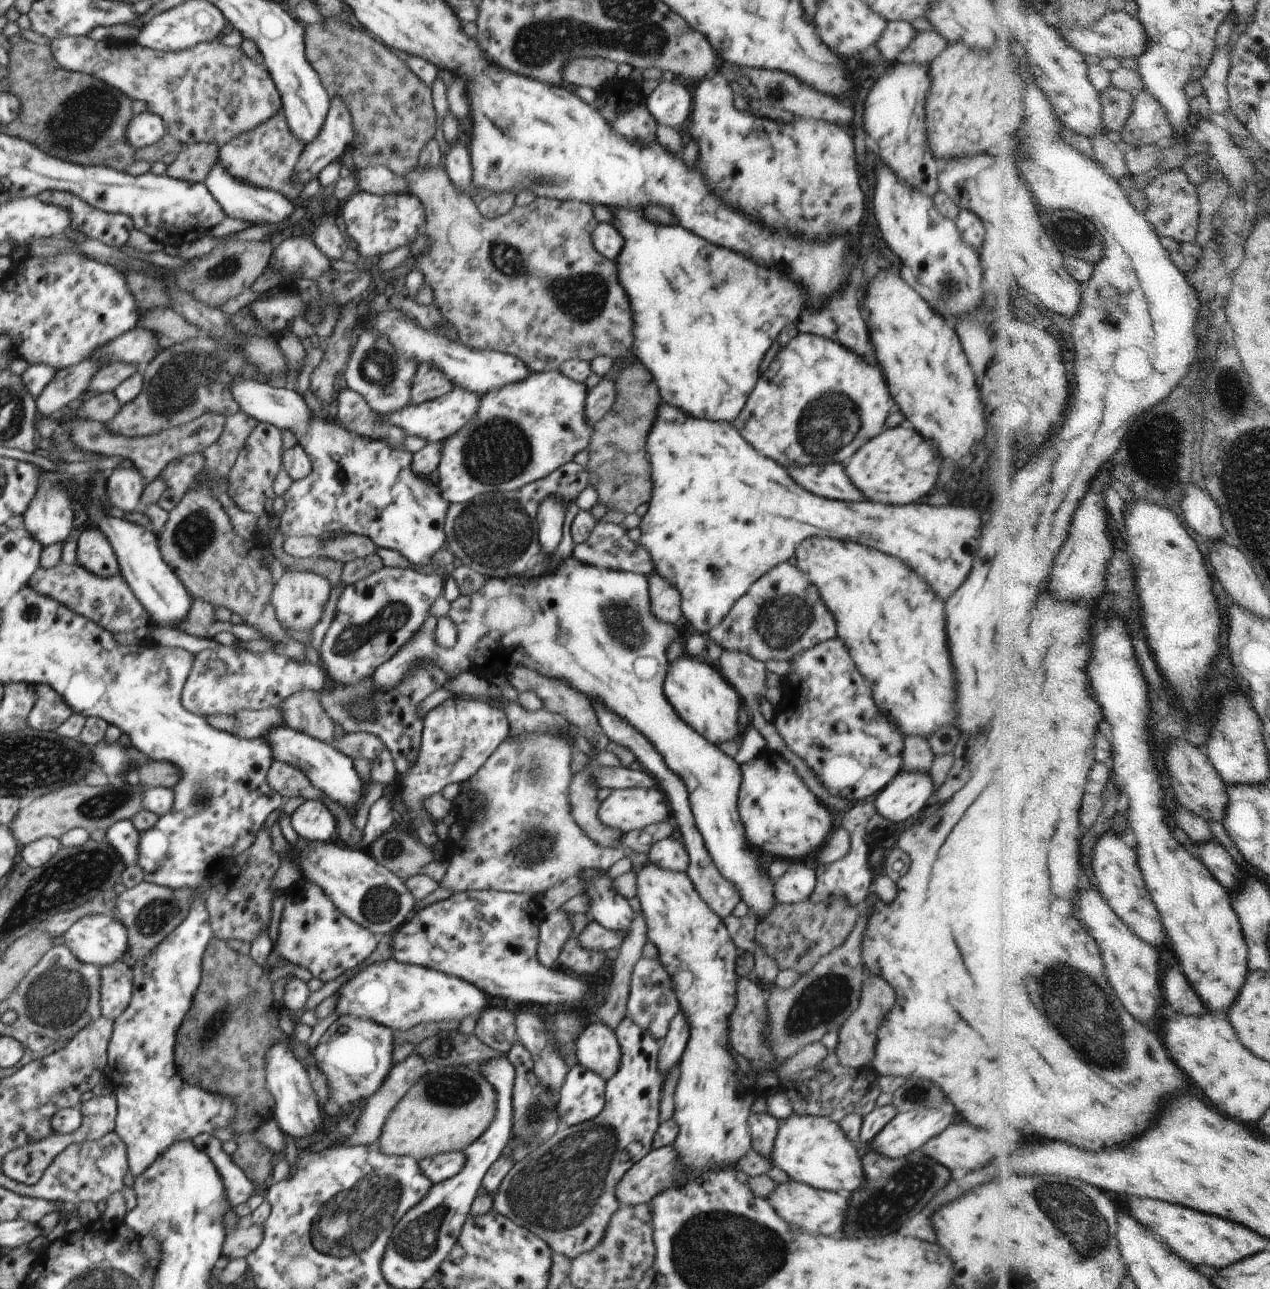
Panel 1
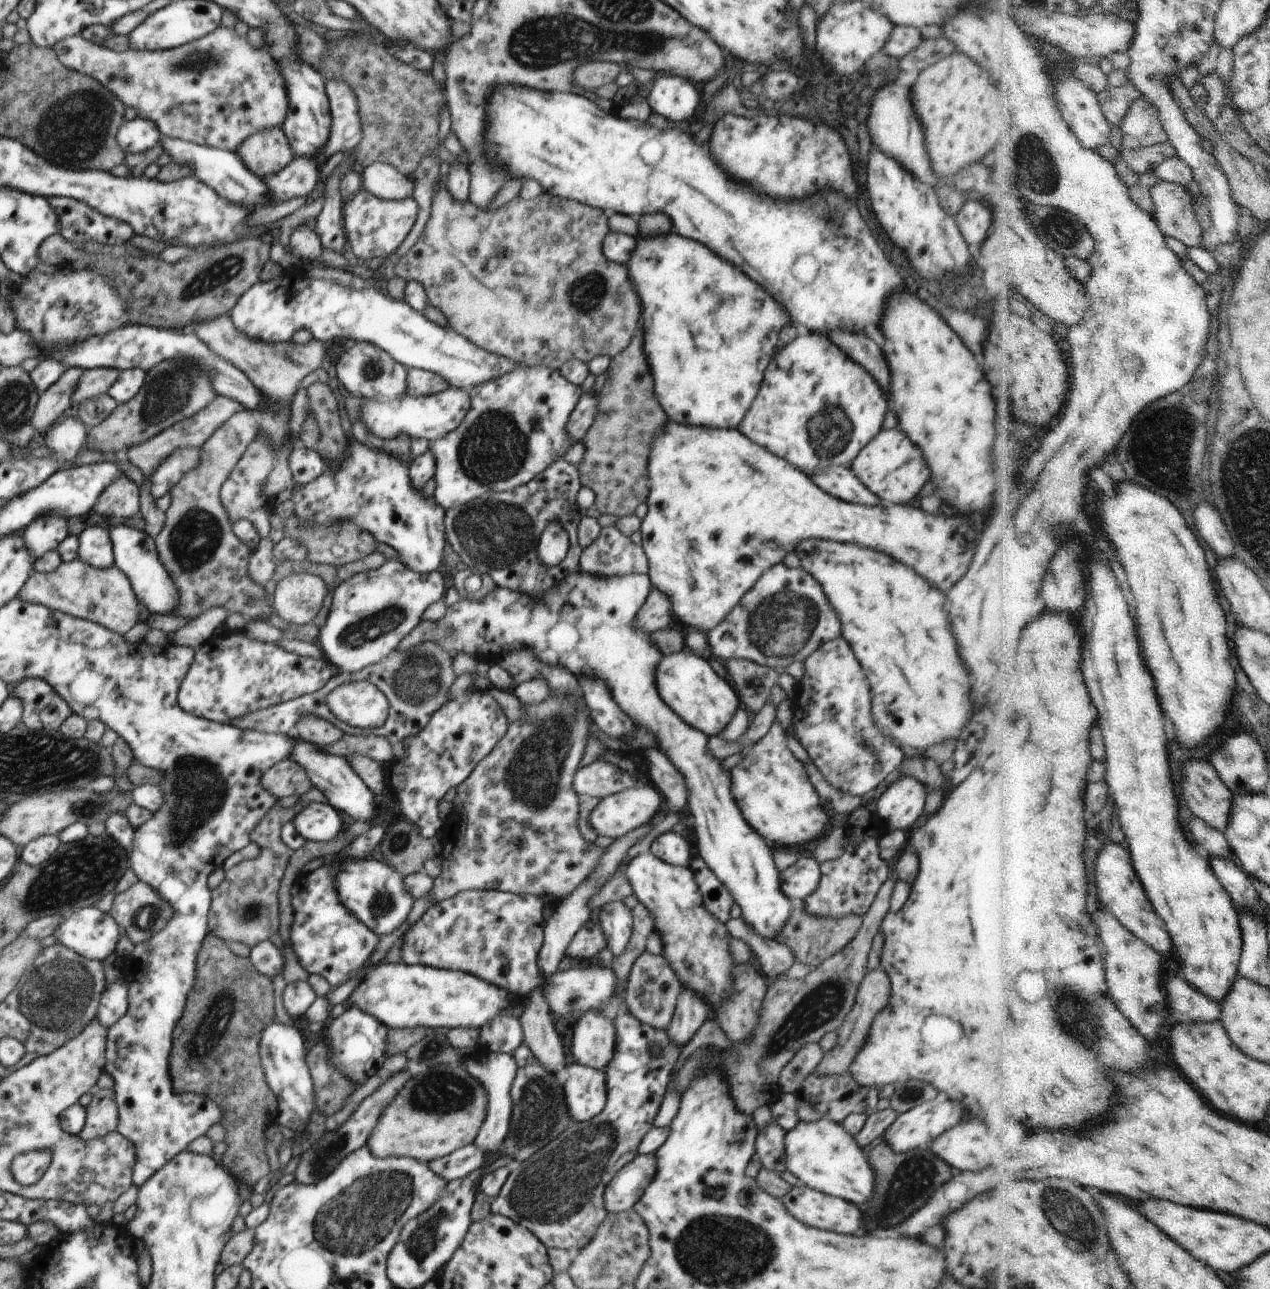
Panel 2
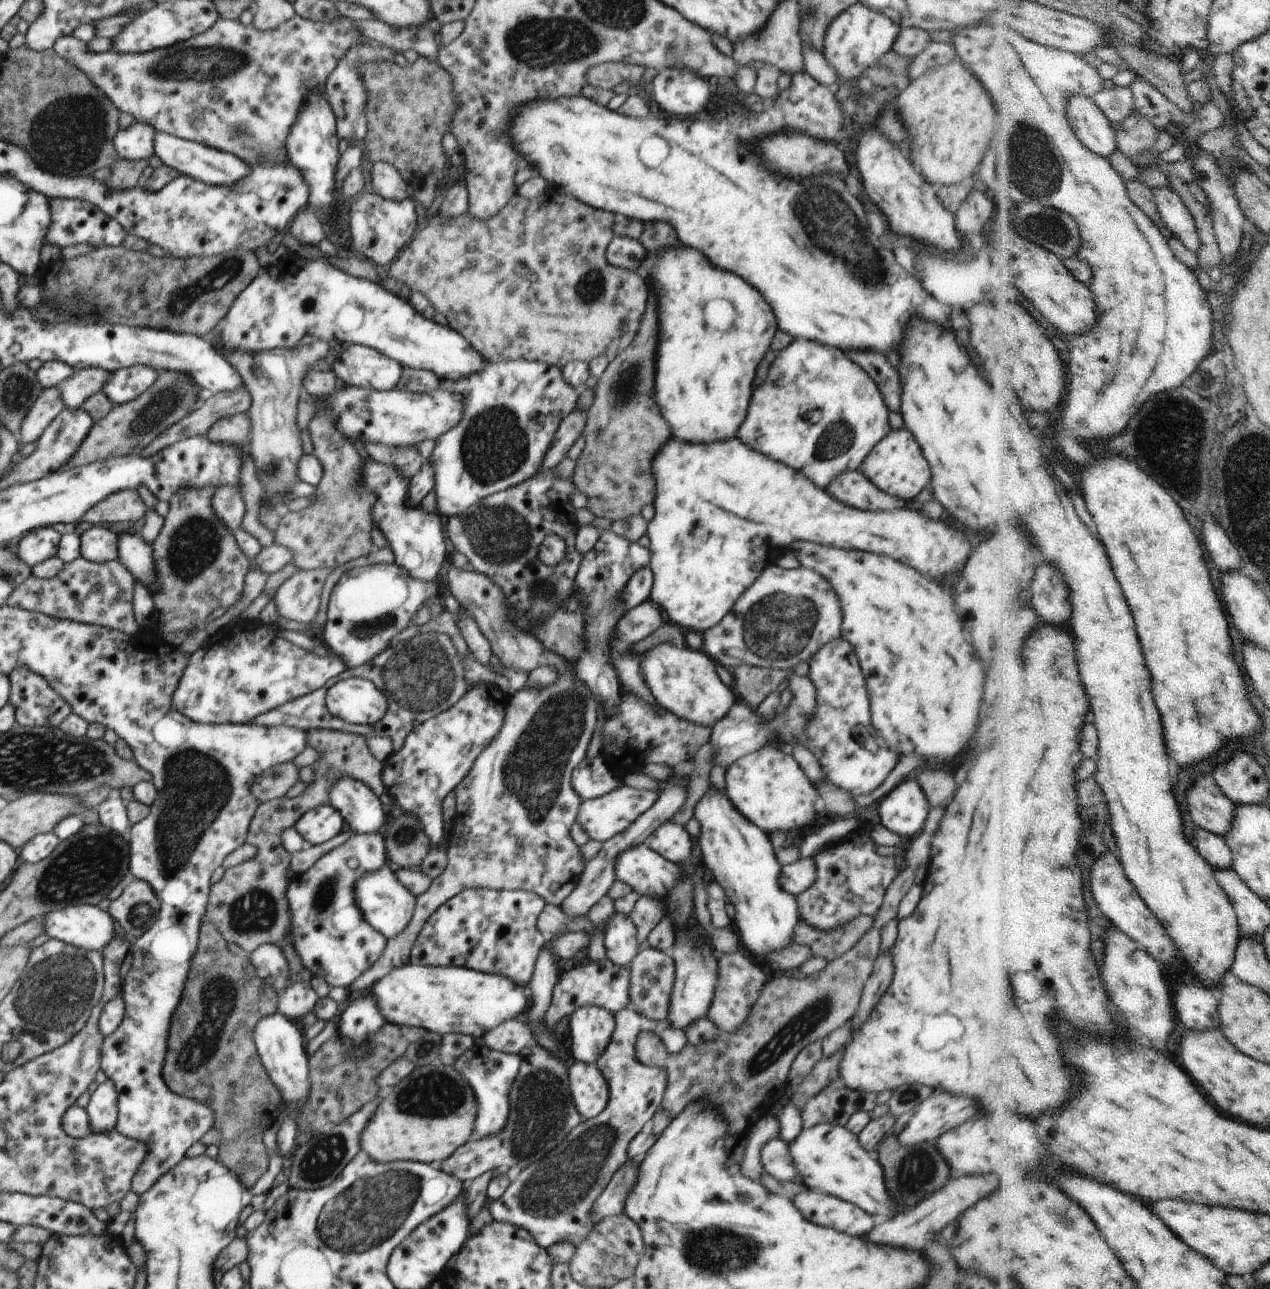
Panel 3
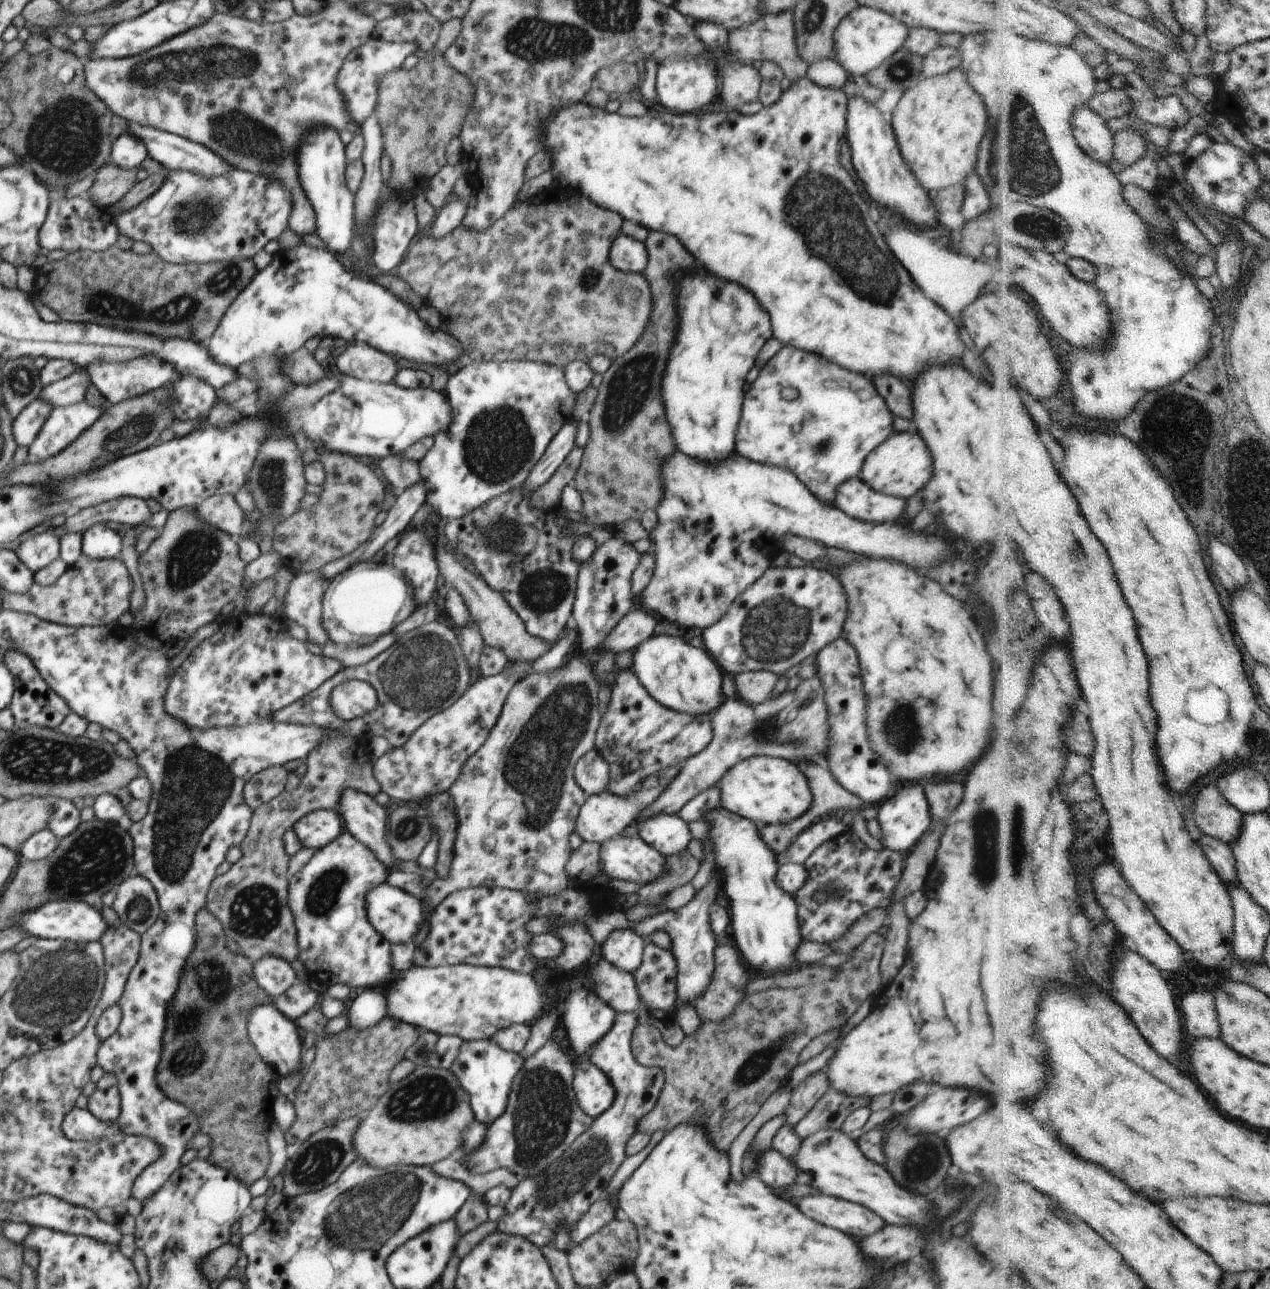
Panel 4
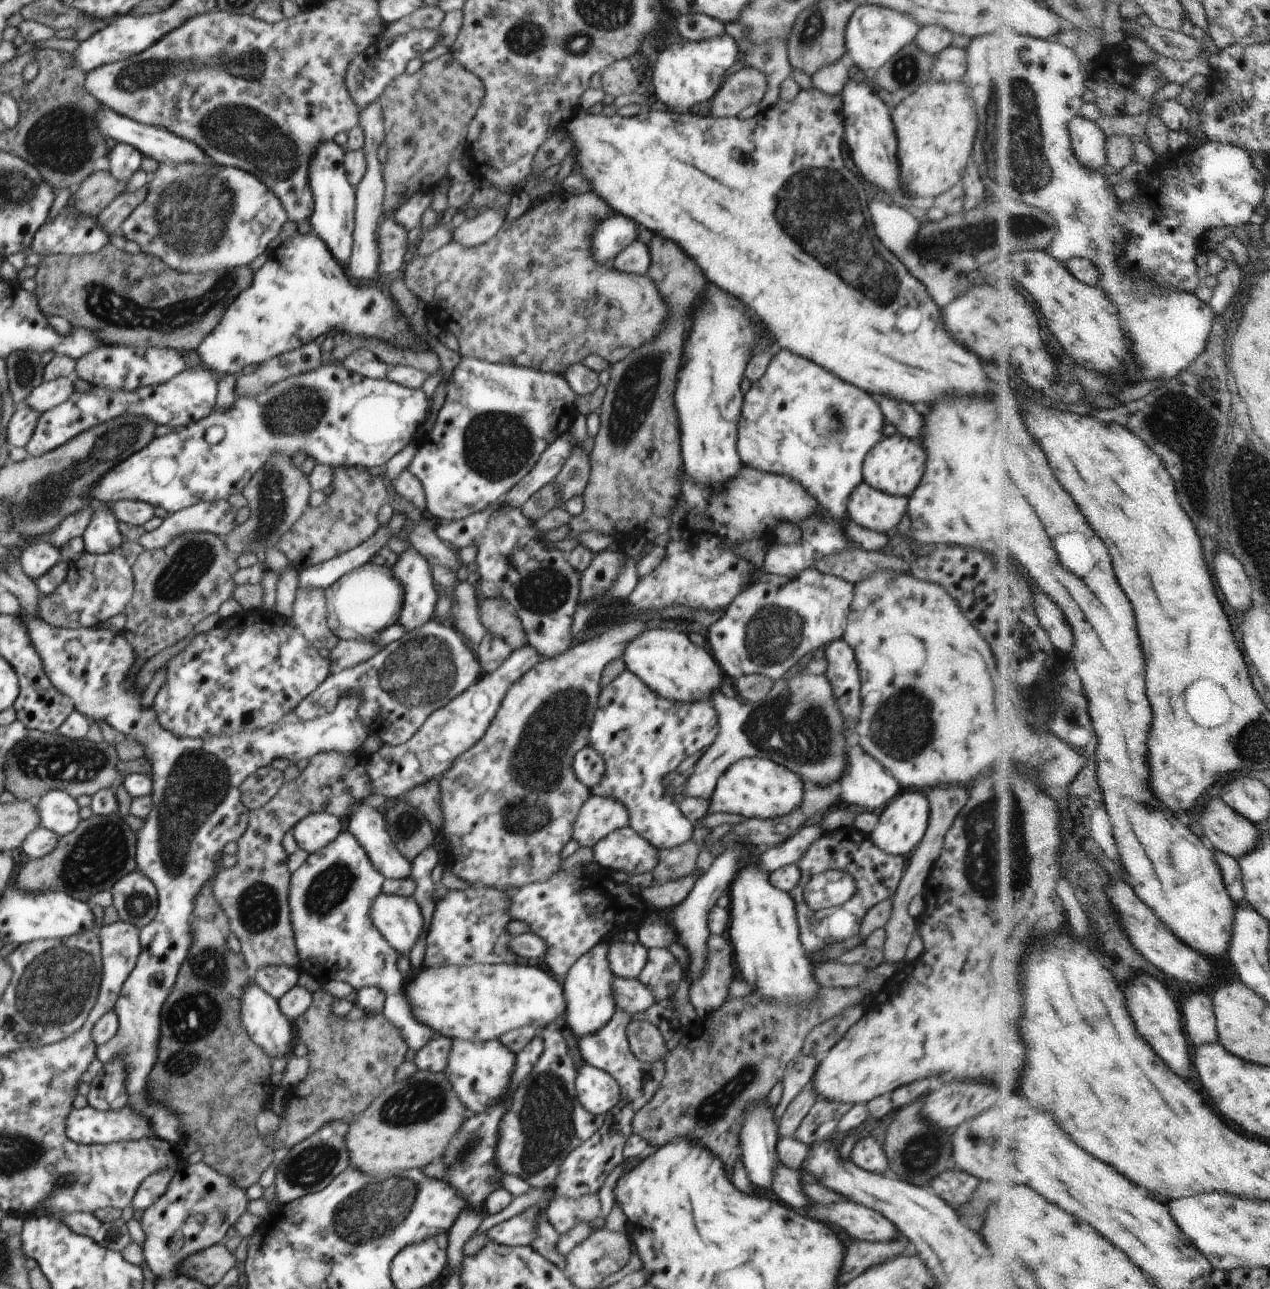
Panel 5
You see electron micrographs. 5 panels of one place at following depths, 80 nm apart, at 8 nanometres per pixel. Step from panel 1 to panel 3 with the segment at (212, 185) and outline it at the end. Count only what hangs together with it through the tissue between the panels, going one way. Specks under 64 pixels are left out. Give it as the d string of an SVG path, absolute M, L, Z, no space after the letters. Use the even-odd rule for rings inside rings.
M160 131L155 134L153 149L155 150L154 154L160 157L164 165L179 170L182 175L190 175L209 185L231 187L246 178L246 175L252 174L254 170L254 166L250 166L248 162L243 161L235 154Z

